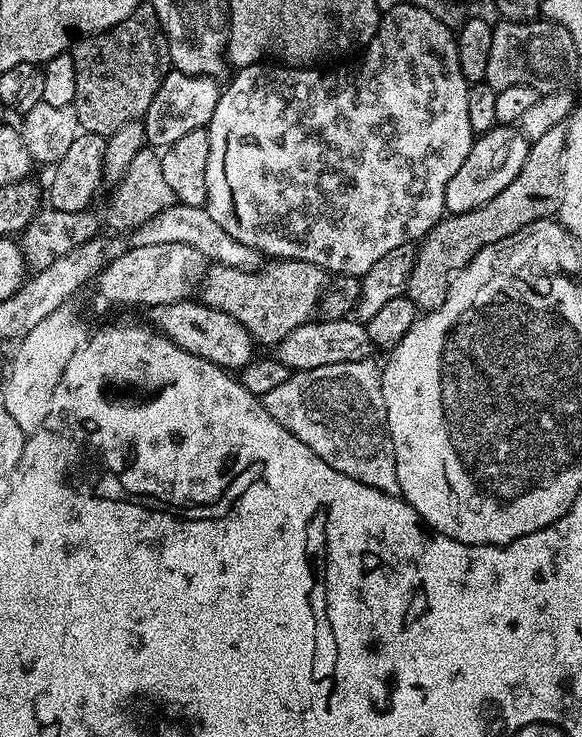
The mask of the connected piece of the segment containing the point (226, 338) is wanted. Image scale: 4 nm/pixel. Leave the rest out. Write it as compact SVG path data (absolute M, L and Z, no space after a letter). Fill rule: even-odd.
M199 298L159 304L147 309L146 316L147 323L166 338L170 338L174 346L195 356L206 358L220 368L236 372L254 358L256 346L246 328L230 315L217 308L206 306Z

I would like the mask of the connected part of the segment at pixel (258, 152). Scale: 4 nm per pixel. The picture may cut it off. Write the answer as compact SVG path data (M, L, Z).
M401 2L398 6L387 9L381 15L378 30L372 41L363 49L362 55L364 57L361 58L360 65L353 72L323 72L323 67L320 66L285 66L279 62L261 62L239 69L235 73L236 77L229 82L228 88L226 84L226 87L221 91L218 106L214 110L214 118L210 118L207 126L210 138L210 159L206 162L206 198L208 199L206 207L210 218L214 218L214 222L218 222L218 226L222 226L222 230L226 230L226 234L230 234L230 238L238 238L238 242L246 242L246 246L254 246L254 250L258 250L265 257L277 260L314 262L314 266L323 268L325 273L342 276L364 277L374 262L377 262L378 258L385 257L390 253L390 250L397 249L403 243L423 240L424 235L445 215L446 182L450 182L450 178L454 178L454 174L462 167L462 162L466 162L466 154L470 154L470 146L474 139L474 133L470 130L470 105L466 103L466 94L470 85L468 79L462 74L462 66L458 66L458 46L453 29L448 29L444 23L445 21L441 17L435 16L424 8L414 6L410 2Z

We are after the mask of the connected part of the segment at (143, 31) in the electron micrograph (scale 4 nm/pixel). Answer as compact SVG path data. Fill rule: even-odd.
M150 2L140 3L128 17L115 24L113 28L77 39L70 53L77 74L77 90L74 93L72 107L78 114L78 122L84 132L93 132L105 138L114 134L118 126L126 126L126 122L134 122L144 117L150 102L154 102L154 94L158 94L158 86L162 86L172 68L168 39Z

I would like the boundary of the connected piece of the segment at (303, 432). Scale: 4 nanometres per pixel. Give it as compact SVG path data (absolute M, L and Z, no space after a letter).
M369 358L354 362L334 362L334 366L318 366L314 370L292 372L286 382L282 382L282 386L274 386L274 390L270 390L270 394L262 399L270 418L274 418L278 426L290 430L290 434L294 434L298 442L310 446L310 450L314 450L314 454L322 458L326 466L366 486L377 488L391 496L400 496L394 446L388 433L388 411L382 398L382 368L374 361L375 359Z

